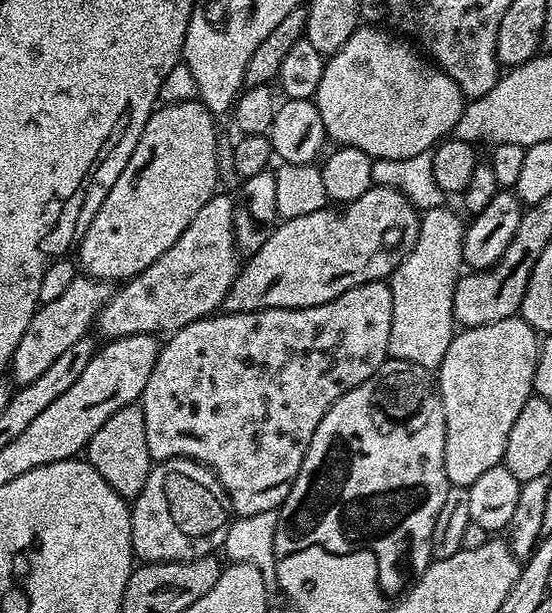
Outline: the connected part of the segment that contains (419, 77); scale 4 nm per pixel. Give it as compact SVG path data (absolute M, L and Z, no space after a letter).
M360 27L355 29L353 35L349 35L349 39L345 39L342 47L326 58L321 83L317 87L313 100L317 111L321 111L321 123L325 125L327 136L332 142L335 141L336 146L348 145L354 149L365 151L373 159L379 158L381 160L409 159L410 156L419 155L421 152L434 150L435 146L452 132L454 125L461 119L465 106L463 92L457 87L457 83L453 83L453 79L449 79L447 73L432 64L410 40L404 39L402 36L396 35L383 27Z

